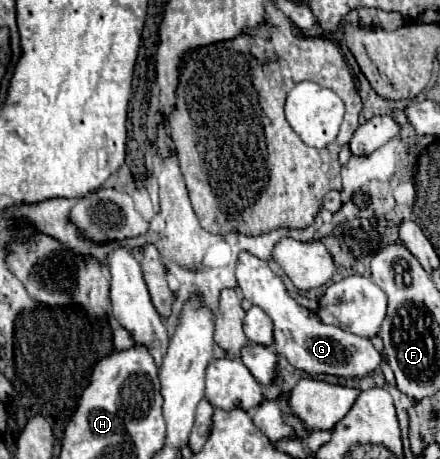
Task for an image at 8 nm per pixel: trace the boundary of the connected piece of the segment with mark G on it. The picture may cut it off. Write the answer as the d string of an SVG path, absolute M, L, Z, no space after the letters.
M247 252L239 256L237 264L237 282L243 296L263 308L275 324L275 352L285 356L289 364L297 370L303 370L311 376L327 374L345 380L359 380L373 374L381 366L381 354L373 348L369 338L355 336L337 326L325 326L307 308L299 306L289 294L279 276L273 274L265 260L259 260Z

